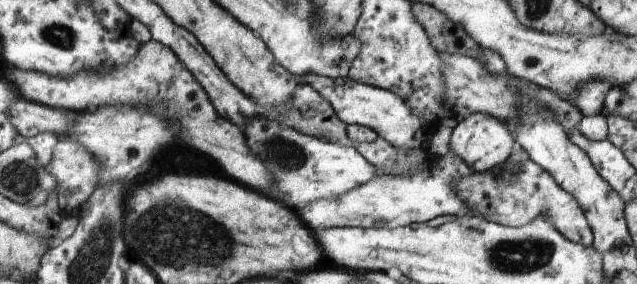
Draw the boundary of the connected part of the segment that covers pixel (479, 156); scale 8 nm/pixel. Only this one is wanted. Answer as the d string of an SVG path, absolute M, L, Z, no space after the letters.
M474 113L459 119L458 126L450 136L451 154L459 156L475 173L485 173L503 166L516 149L514 136L508 126L488 113Z

